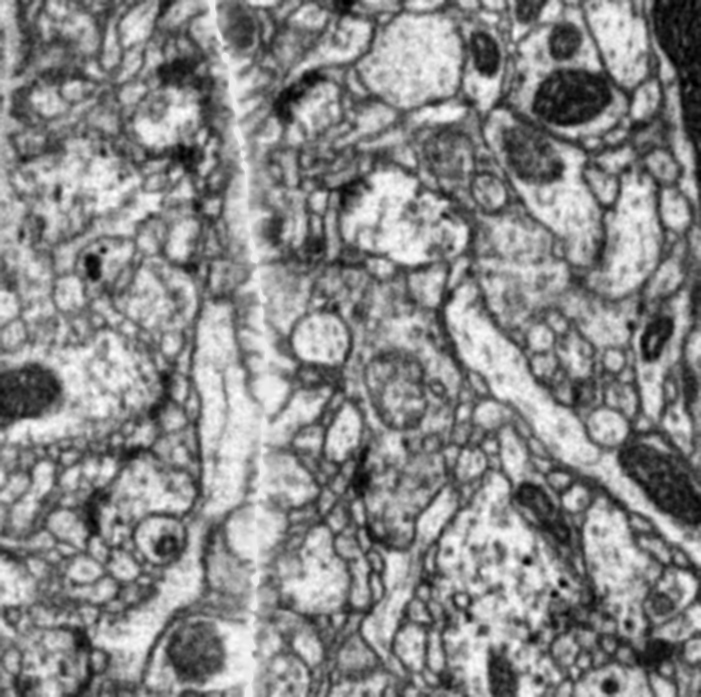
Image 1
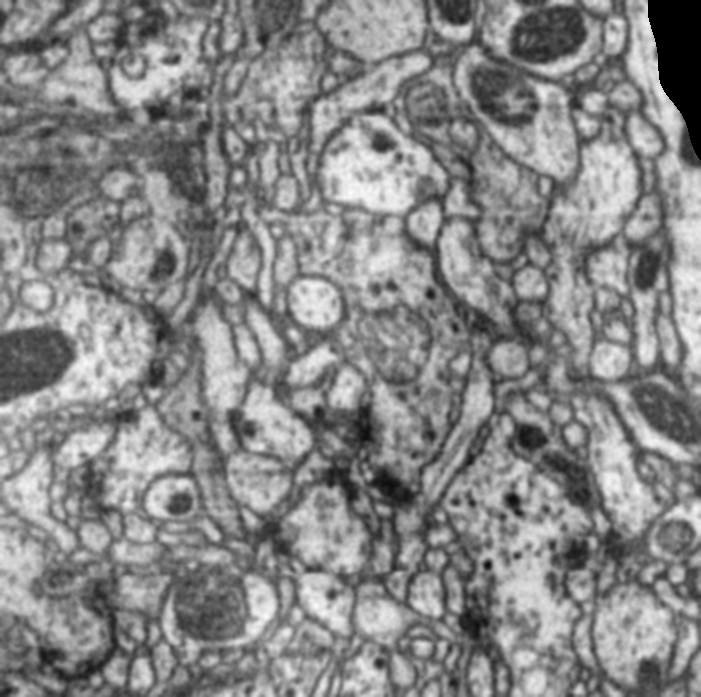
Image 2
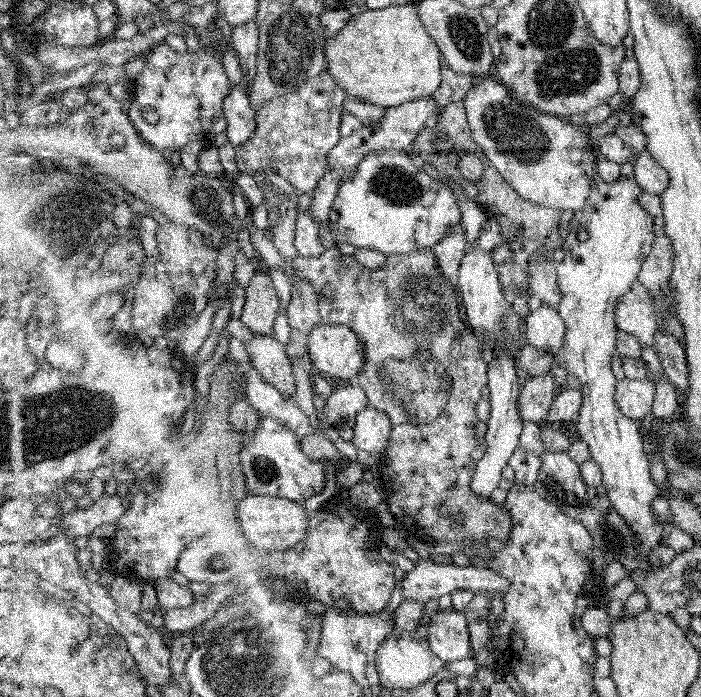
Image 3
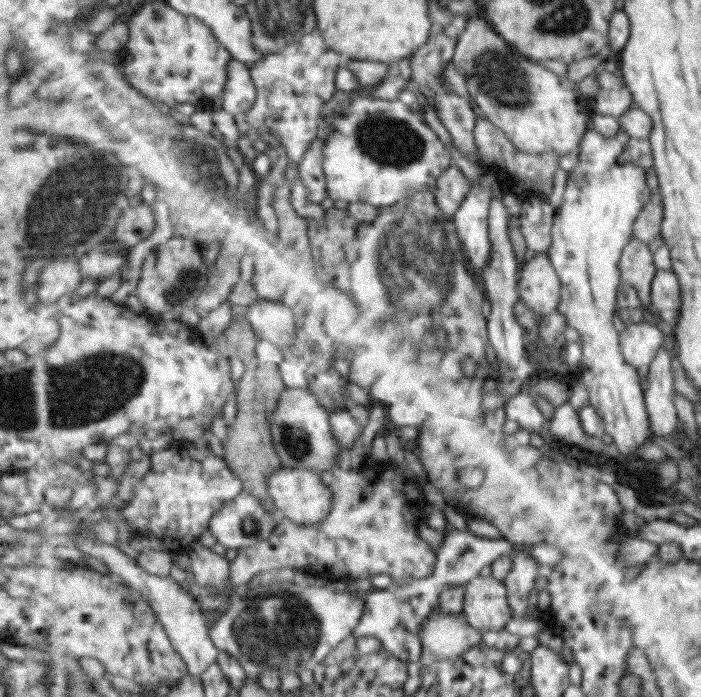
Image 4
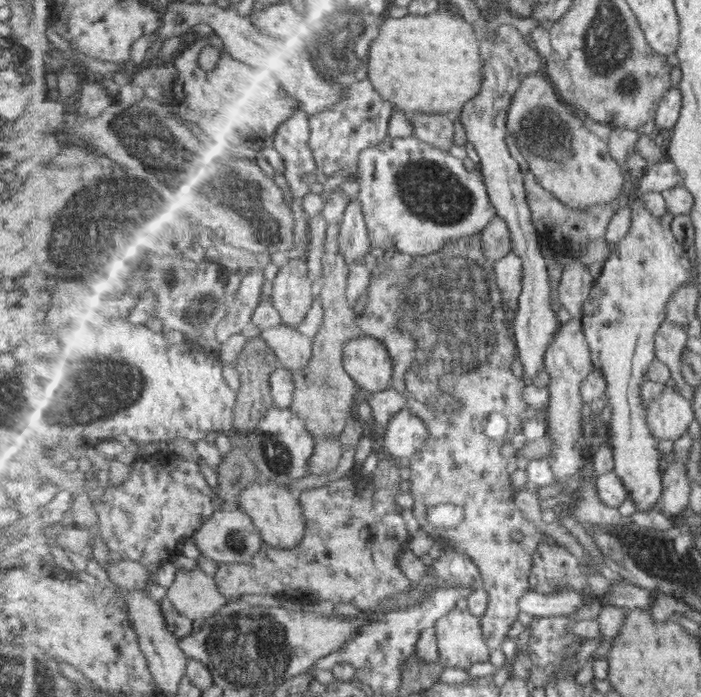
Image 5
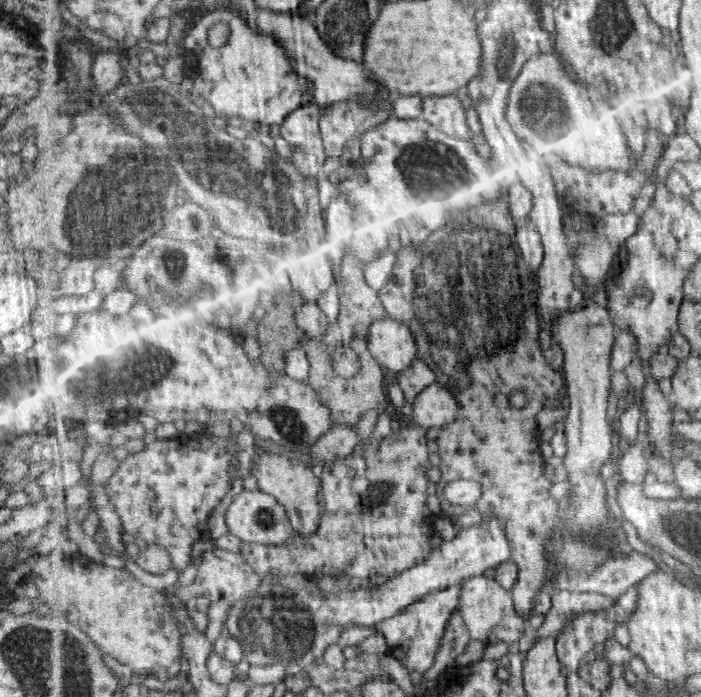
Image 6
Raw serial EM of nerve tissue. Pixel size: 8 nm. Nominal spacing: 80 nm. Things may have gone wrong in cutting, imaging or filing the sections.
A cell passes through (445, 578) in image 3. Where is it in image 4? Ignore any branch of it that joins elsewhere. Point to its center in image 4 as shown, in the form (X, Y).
(396, 615)

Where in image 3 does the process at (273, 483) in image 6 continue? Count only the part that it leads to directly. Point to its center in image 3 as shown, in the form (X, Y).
(274, 524)

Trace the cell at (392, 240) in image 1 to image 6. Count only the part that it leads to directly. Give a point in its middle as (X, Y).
(411, 178)

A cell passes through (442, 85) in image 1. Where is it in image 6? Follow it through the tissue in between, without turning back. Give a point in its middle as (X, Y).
(429, 48)

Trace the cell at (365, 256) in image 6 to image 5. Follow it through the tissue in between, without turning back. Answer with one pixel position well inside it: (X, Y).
(355, 242)

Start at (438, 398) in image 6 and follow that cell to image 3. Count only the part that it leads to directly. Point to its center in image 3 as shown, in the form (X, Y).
(373, 431)

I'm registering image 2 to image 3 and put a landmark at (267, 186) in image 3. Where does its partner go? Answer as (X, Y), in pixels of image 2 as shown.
(249, 140)

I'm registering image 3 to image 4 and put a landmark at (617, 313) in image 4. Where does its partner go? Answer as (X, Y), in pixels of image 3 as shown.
(616, 363)

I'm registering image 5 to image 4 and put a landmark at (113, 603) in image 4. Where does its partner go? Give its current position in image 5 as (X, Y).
(89, 608)

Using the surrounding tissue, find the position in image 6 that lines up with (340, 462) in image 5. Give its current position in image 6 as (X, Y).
(365, 440)

